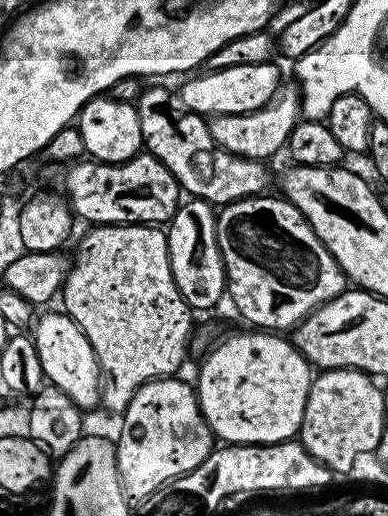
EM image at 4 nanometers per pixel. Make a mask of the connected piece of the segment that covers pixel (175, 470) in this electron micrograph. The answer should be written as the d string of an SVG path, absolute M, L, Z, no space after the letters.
M156 379L140 385L131 394L131 401L121 414L115 458L119 464L119 484L131 499L142 499L157 491L175 477L193 471L211 454L213 434L205 422L196 397L196 390L179 379Z

